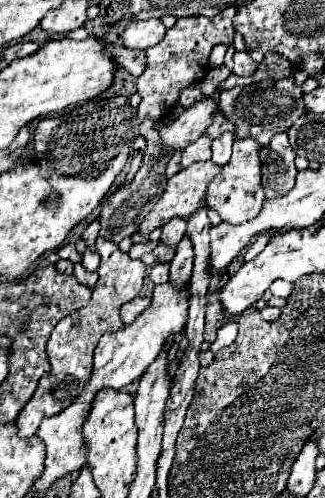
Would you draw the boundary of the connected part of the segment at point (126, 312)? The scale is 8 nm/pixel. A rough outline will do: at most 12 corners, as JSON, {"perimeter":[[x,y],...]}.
{"perimeter":[[148,297],[124,303],[120,309],[122,323],[132,323],[148,305]]}

